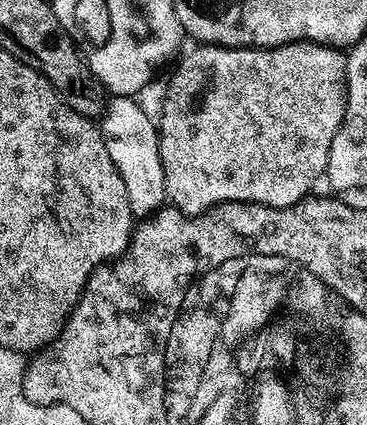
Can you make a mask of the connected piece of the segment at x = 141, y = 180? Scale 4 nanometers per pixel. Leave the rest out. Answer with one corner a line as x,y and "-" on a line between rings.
129,95
108,98
97,126
103,135
105,149
109,149
109,157
113,157
113,165
117,165
117,173
121,173
121,181
125,181
132,216
150,217
164,206
167,199
159,152
159,129
156,120
151,120
143,112
142,105
134,102
137,101

